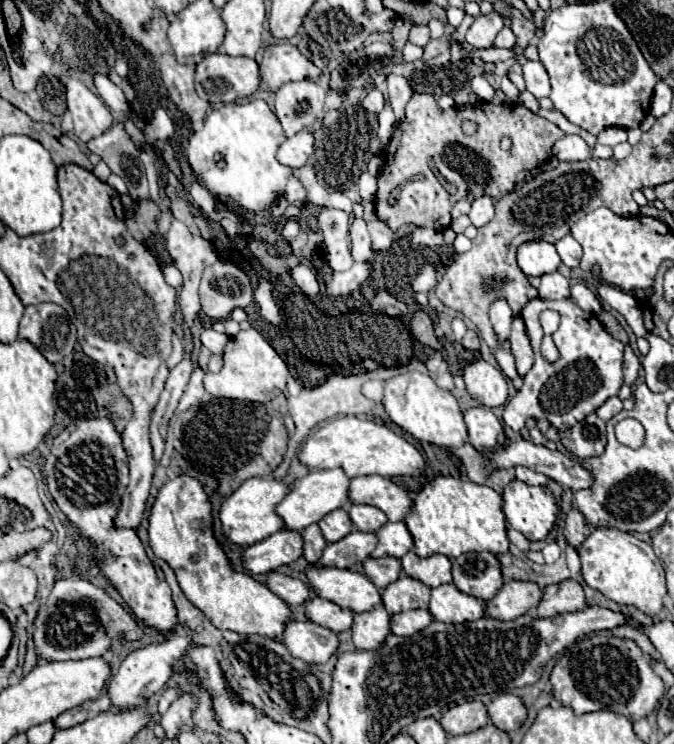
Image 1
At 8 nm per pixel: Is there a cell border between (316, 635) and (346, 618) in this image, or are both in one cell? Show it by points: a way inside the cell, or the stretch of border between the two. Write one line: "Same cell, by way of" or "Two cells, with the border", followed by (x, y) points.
Two cells, with the border (308, 619), (315, 622), (315, 624), (319, 624), (319, 626), (324, 626), (325, 628), (328, 628), (329, 630), (333, 630), (333, 632), (338, 633)

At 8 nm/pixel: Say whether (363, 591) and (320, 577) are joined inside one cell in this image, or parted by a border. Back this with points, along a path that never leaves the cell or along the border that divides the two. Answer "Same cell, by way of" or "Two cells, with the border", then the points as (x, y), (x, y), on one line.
Same cell, by way of (343, 578)

